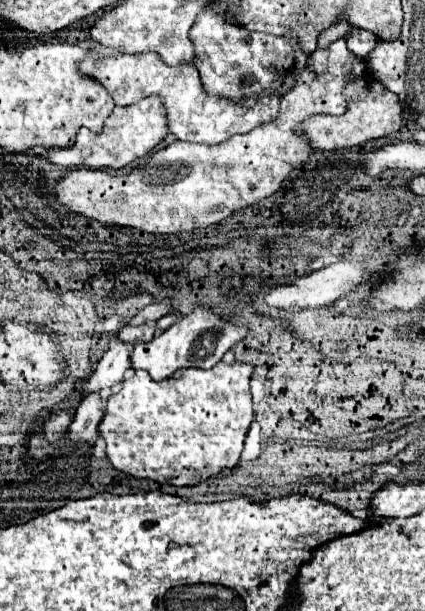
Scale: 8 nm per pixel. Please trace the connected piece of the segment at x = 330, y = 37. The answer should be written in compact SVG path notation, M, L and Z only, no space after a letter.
M340 18L338 22L333 24L328 30L324 30L324 32L318 36L318 46L320 46L320 48L326 48L328 44L332 44L332 42L347 36L352 29L353 26L346 21L346 18Z

